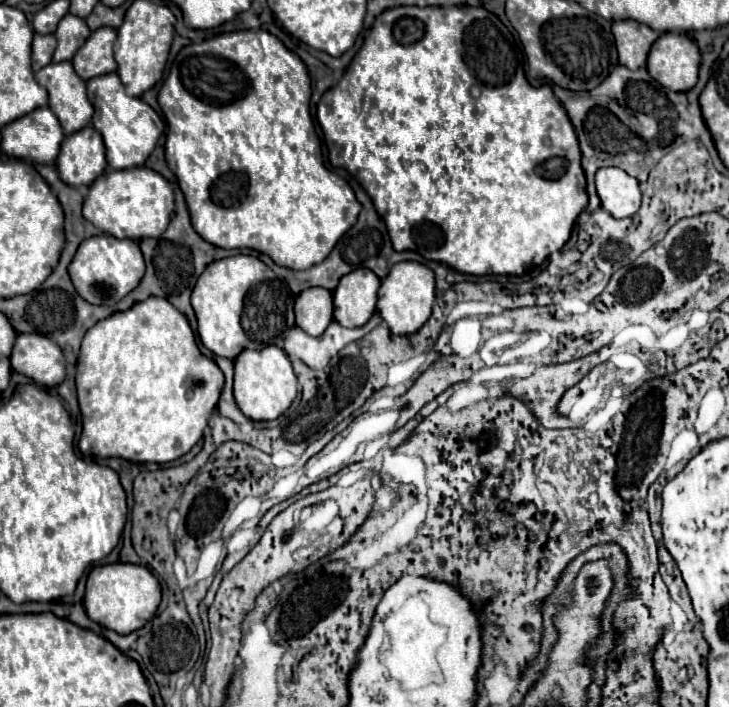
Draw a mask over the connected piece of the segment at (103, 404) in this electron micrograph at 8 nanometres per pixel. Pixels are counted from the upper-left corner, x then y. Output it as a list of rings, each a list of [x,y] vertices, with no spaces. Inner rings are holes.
[[[167,299],[139,301],[129,311],[99,321],[83,337],[77,359],[77,395],[83,415],[79,451],[85,457],[121,457],[135,463],[175,461],[203,437],[221,389],[223,373],[199,351],[187,317]]]

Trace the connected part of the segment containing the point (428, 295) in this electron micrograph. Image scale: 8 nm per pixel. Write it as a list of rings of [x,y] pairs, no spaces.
[[[403,261],[391,267],[389,275],[381,281],[377,311],[387,321],[393,335],[411,335],[423,327],[431,317],[431,307],[435,301],[435,277],[433,271],[415,261]]]

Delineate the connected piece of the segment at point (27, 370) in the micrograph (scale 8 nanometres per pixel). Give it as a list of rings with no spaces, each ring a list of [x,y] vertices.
[[[17,335],[11,367],[43,387],[57,387],[65,379],[65,357],[59,345],[45,335]]]

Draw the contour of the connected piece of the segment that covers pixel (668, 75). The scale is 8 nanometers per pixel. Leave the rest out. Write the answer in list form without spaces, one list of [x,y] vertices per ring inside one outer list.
[[[663,33],[647,59],[649,75],[671,91],[689,91],[697,83],[701,53],[695,41],[683,33]]]

